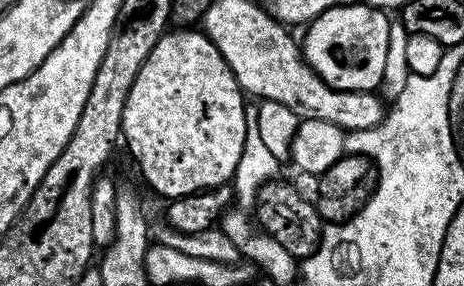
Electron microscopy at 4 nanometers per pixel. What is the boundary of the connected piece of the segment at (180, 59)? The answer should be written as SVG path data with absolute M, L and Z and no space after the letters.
M166 32L159 43L155 43L151 55L147 55L143 67L139 67L135 83L131 83L121 120L123 145L125 141L142 179L164 199L213 189L216 185L232 182L239 166L247 135L247 121L244 118L246 102L246 94L239 87L231 67L204 32Z

